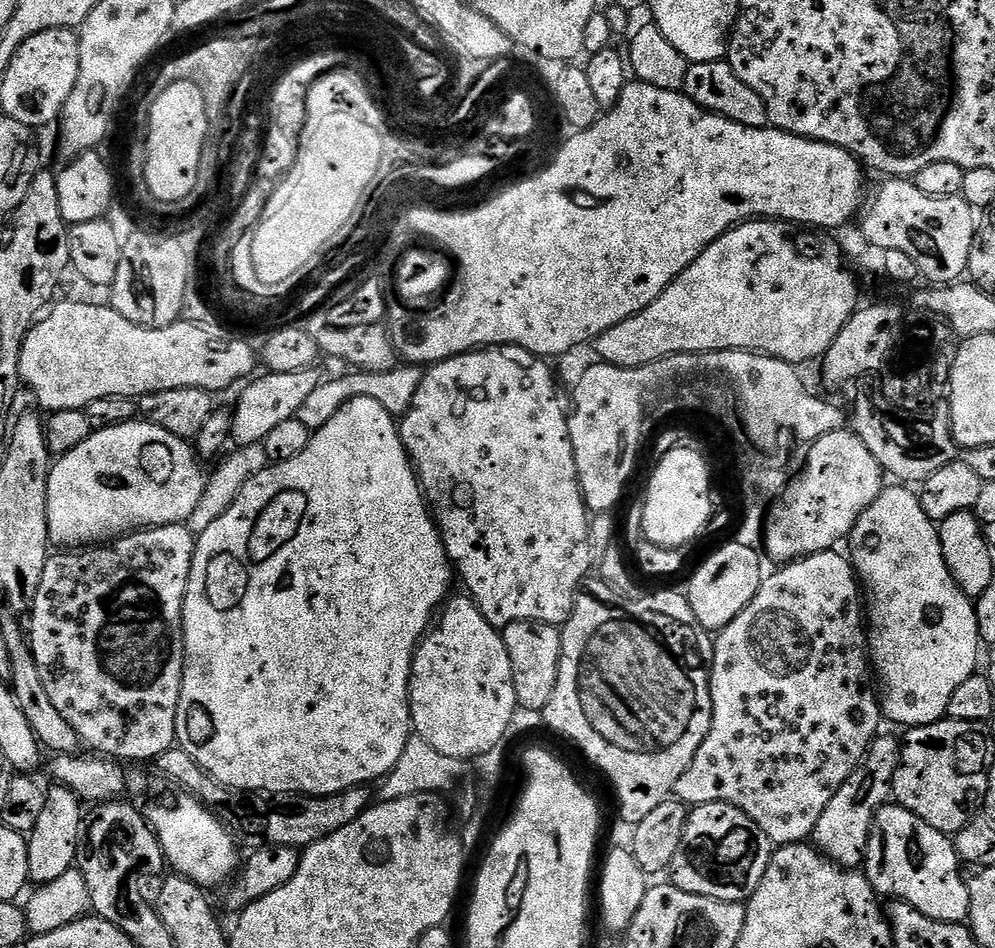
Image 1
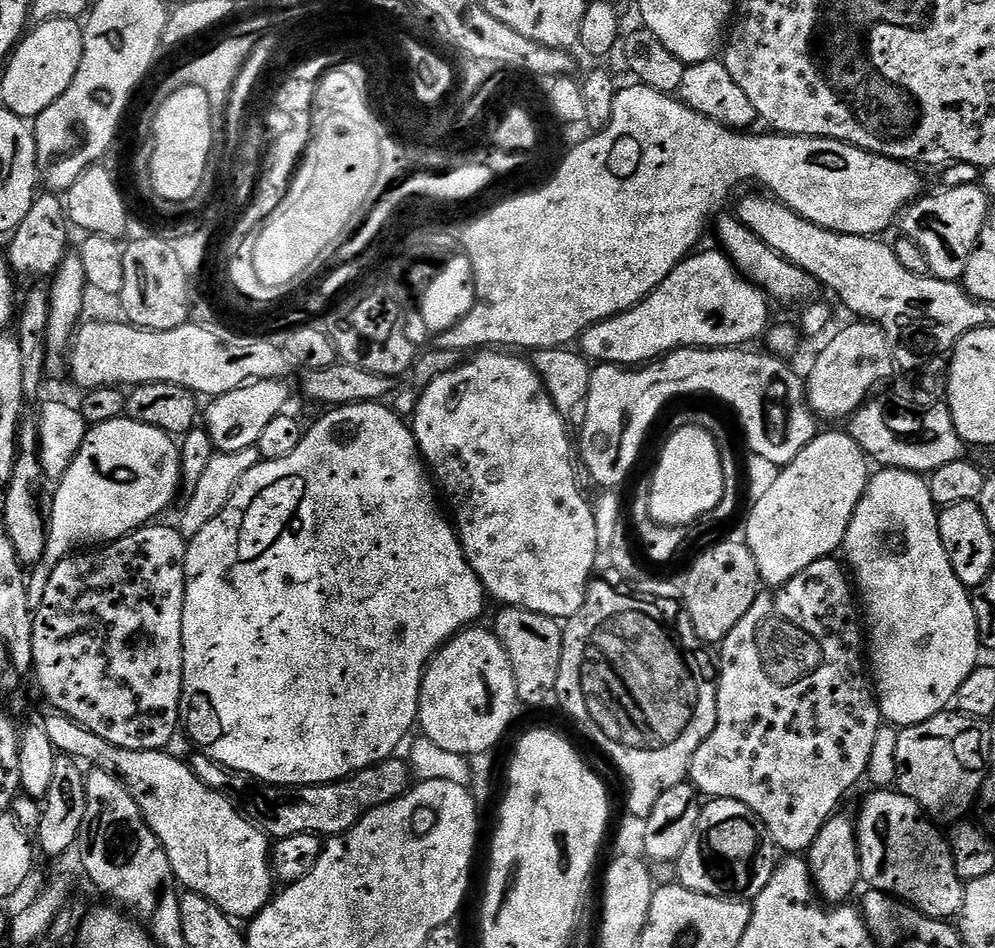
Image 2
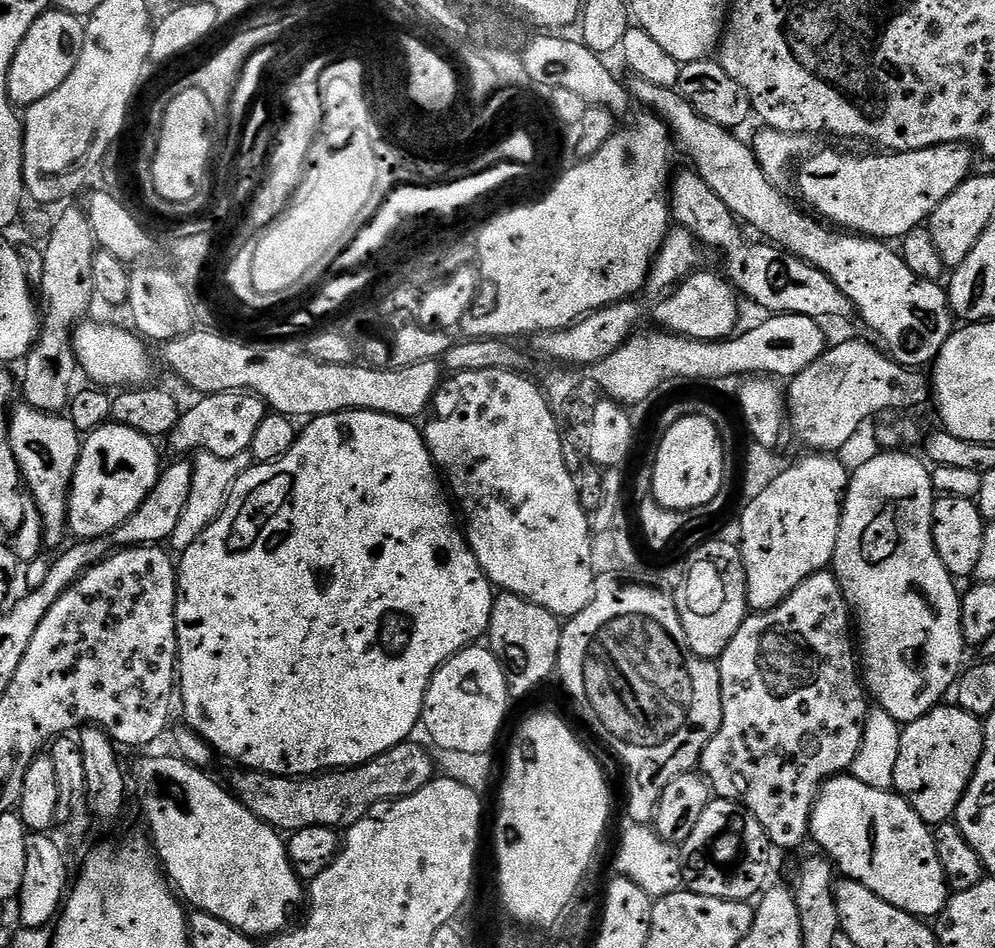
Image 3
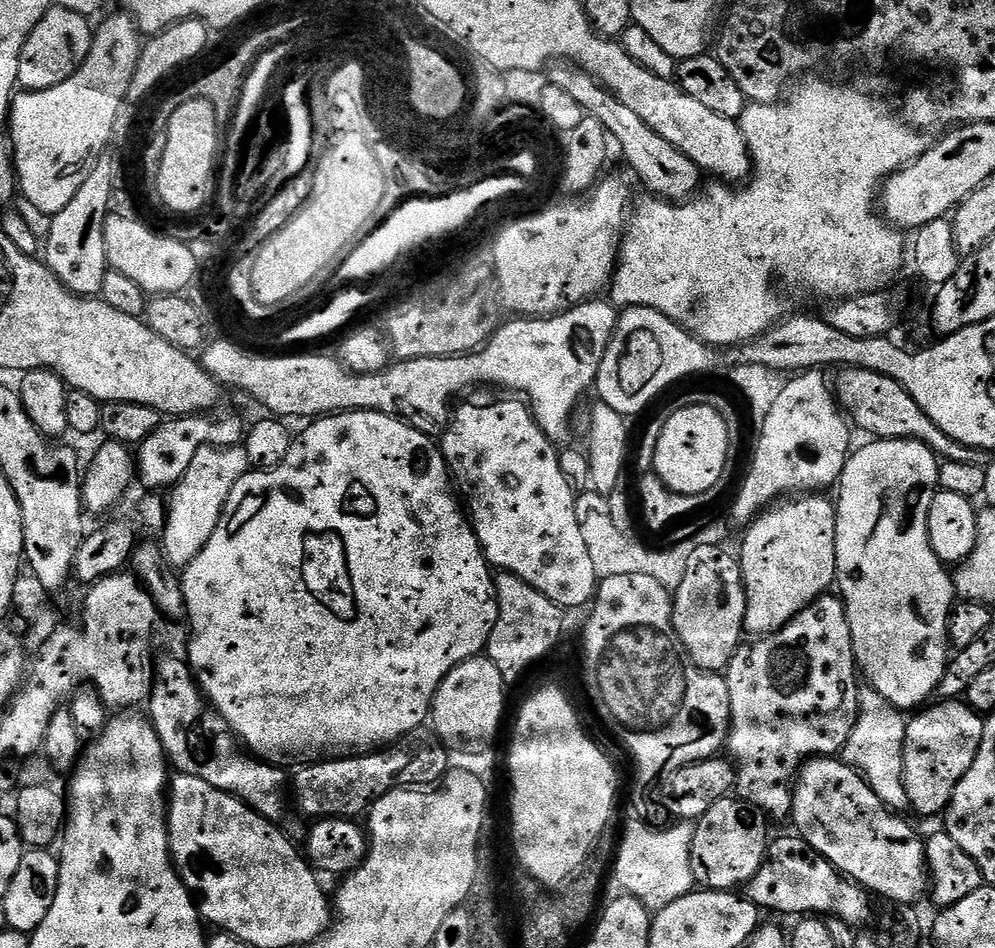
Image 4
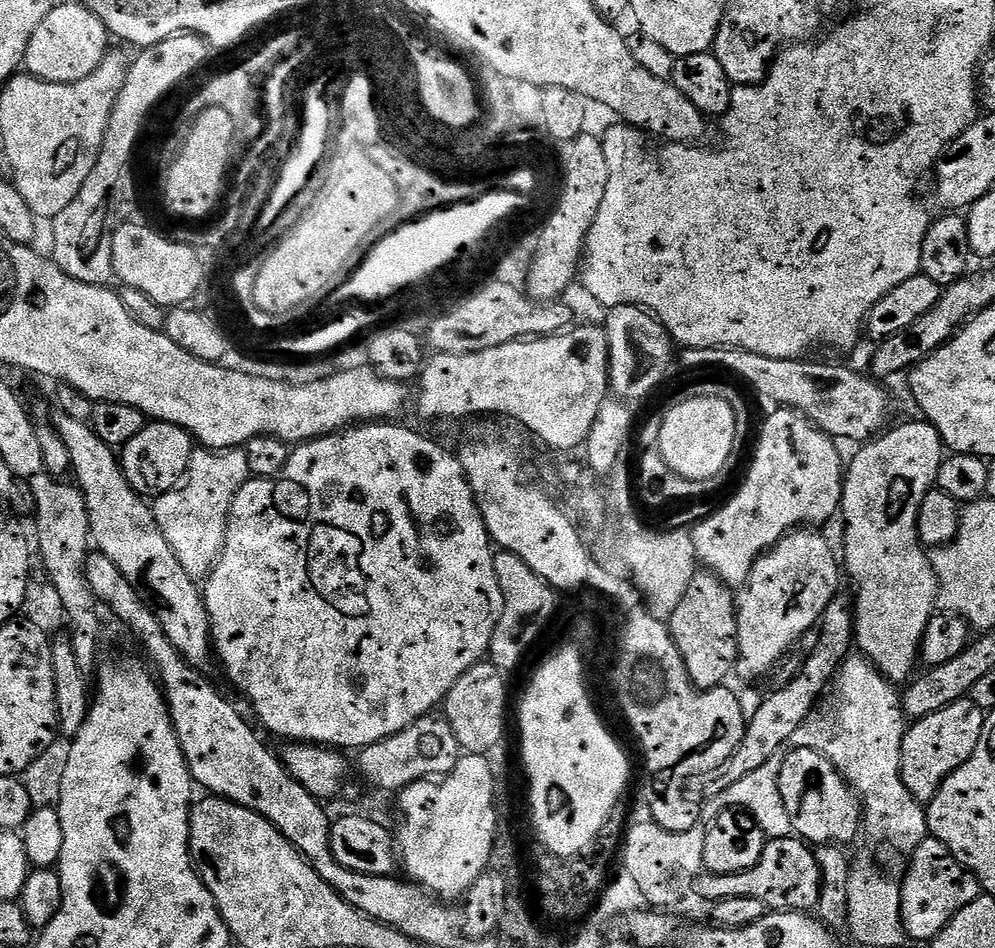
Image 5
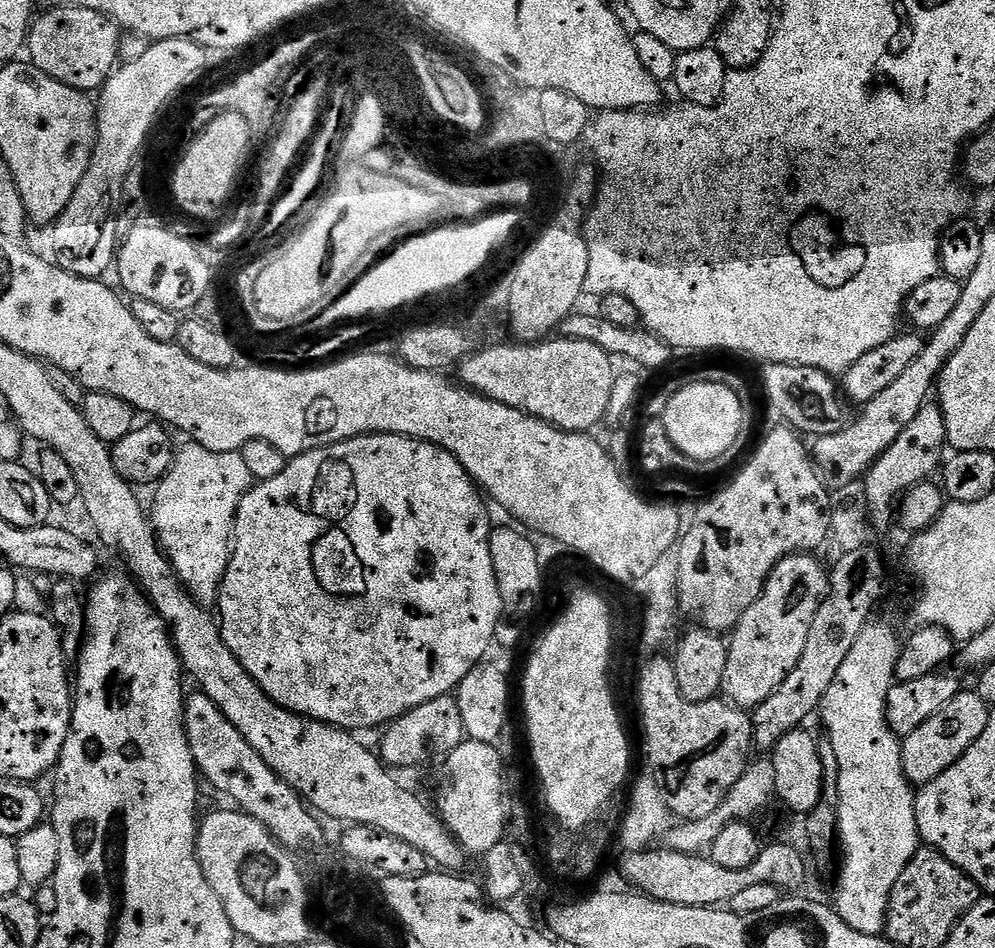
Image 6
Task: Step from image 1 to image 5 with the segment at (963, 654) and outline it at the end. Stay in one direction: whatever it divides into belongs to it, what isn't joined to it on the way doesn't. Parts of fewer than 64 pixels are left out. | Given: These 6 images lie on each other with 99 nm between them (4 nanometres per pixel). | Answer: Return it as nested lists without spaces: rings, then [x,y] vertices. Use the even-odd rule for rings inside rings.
[[[917,418],[913,424],[900,424],[897,428],[891,428],[892,427],[889,427],[883,434],[877,435],[871,442],[865,443],[863,447],[861,447],[864,449],[853,458],[852,464],[850,460],[850,463],[847,465],[846,475],[844,477],[844,502],[842,505],[842,517],[844,516],[844,552],[842,548],[842,568],[846,573],[847,579],[849,576],[849,578],[852,579],[853,586],[856,587],[856,596],[854,595],[855,647],[859,649],[863,655],[867,656],[869,662],[883,674],[885,680],[895,682],[895,680],[904,679],[904,681],[907,681],[909,677],[917,671],[915,668],[920,660],[922,634],[926,634],[926,626],[938,608],[936,595],[940,589],[940,583],[936,581],[936,572],[932,568],[932,561],[929,553],[920,542],[918,518],[920,517],[922,502],[926,498],[926,494],[932,491],[935,485],[936,475],[940,469],[940,464],[946,455],[946,445],[944,441],[940,439],[936,427],[920,418]]]

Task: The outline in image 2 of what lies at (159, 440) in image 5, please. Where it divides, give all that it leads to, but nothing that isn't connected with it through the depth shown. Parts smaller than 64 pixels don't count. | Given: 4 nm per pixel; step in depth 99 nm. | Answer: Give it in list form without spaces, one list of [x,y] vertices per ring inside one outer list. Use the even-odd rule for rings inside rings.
[[[283,379],[253,380],[241,388],[230,390],[215,397],[208,409],[203,409],[202,424],[207,429],[216,452],[233,452],[255,448],[258,438],[262,438],[266,425],[278,418],[287,408],[288,388]]]

